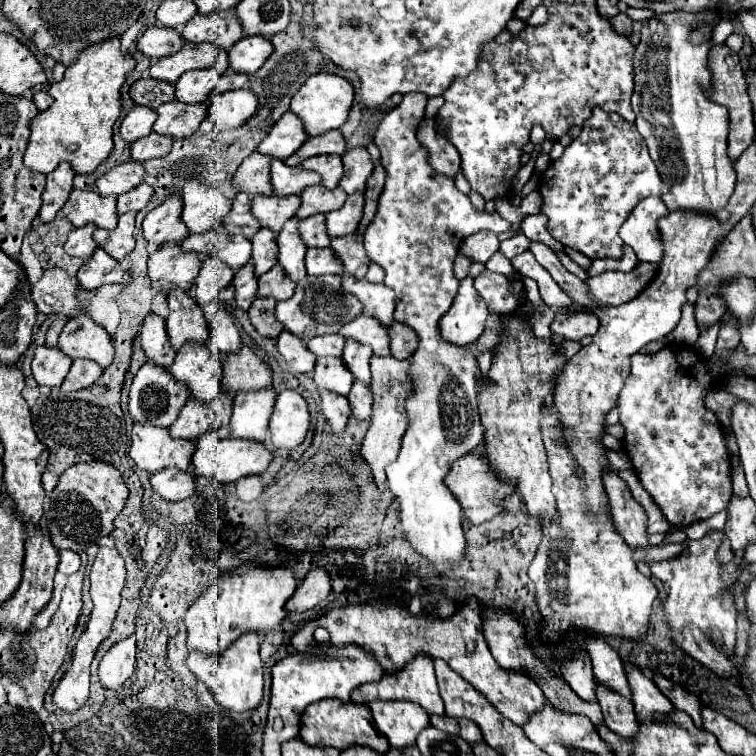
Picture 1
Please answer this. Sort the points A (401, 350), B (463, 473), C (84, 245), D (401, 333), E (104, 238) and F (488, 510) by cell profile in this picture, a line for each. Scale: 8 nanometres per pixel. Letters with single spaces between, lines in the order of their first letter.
A D
B F
C
E

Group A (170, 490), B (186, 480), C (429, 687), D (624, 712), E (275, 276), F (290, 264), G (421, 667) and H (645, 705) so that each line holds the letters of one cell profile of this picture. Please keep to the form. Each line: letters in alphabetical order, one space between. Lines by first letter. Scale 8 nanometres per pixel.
A B
C G
D
E
F
H

